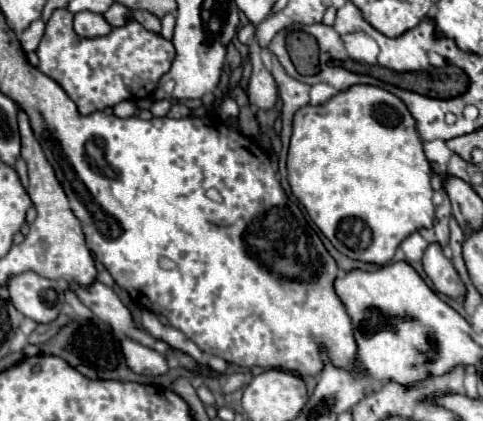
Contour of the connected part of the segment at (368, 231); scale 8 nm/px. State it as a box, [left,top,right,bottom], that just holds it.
[287,85,433,265]

